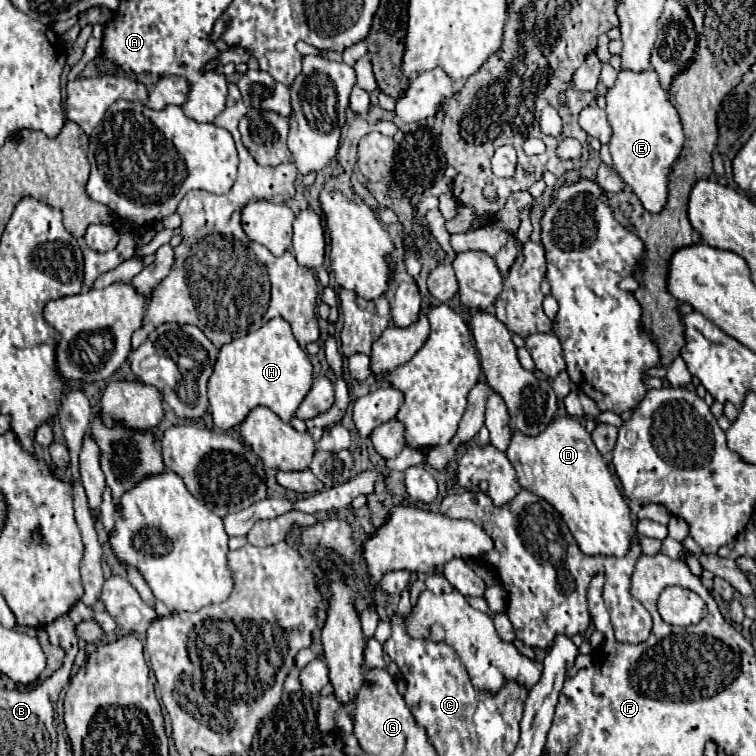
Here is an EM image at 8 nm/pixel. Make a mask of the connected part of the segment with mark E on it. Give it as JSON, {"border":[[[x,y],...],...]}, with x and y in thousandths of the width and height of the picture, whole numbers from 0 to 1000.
{"border":[[[821,93],[813,114],[803,122],[800,148],[811,169],[806,198],[819,233],[848,265],[856,280],[877,280],[885,262],[890,217],[903,198],[906,177],[896,146],[885,138],[885,124],[874,116],[869,98],[864,93],[845,98]]]}

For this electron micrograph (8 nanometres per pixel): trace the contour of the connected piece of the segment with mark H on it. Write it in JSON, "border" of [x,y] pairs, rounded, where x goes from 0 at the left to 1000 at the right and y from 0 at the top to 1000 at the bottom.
{"border":[[[361,421],[340,439],[311,447],[290,463],[284,489],[276,500],[276,542],[282,561],[292,569],[313,566],[340,537],[351,537],[374,558],[382,558],[411,516],[411,500],[414,484],[406,466],[393,455],[385,431],[374,421]]]}

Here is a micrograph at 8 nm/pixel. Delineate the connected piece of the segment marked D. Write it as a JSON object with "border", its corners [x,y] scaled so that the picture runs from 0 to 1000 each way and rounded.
{"border":[[[758,550],[734,553],[716,577],[679,571],[671,606],[684,622],[689,646],[721,659],[750,690],[753,704],[776,735],[827,735],[843,712],[835,675],[819,651],[782,574]]]}

